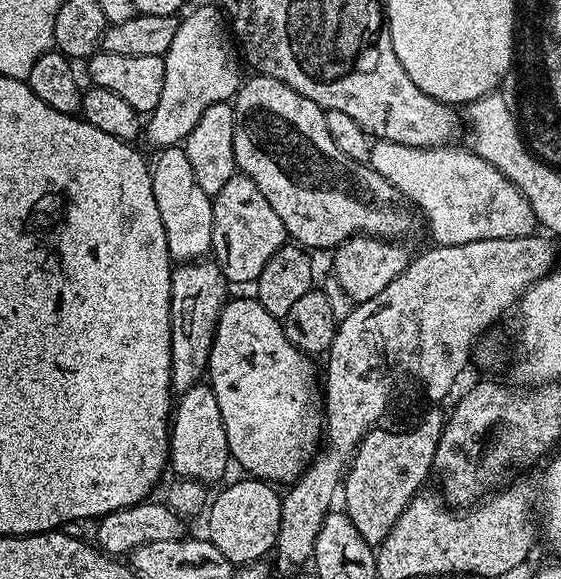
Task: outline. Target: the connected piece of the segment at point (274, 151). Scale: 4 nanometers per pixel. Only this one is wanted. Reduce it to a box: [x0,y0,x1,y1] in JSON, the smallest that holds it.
[234,76,416,250]

